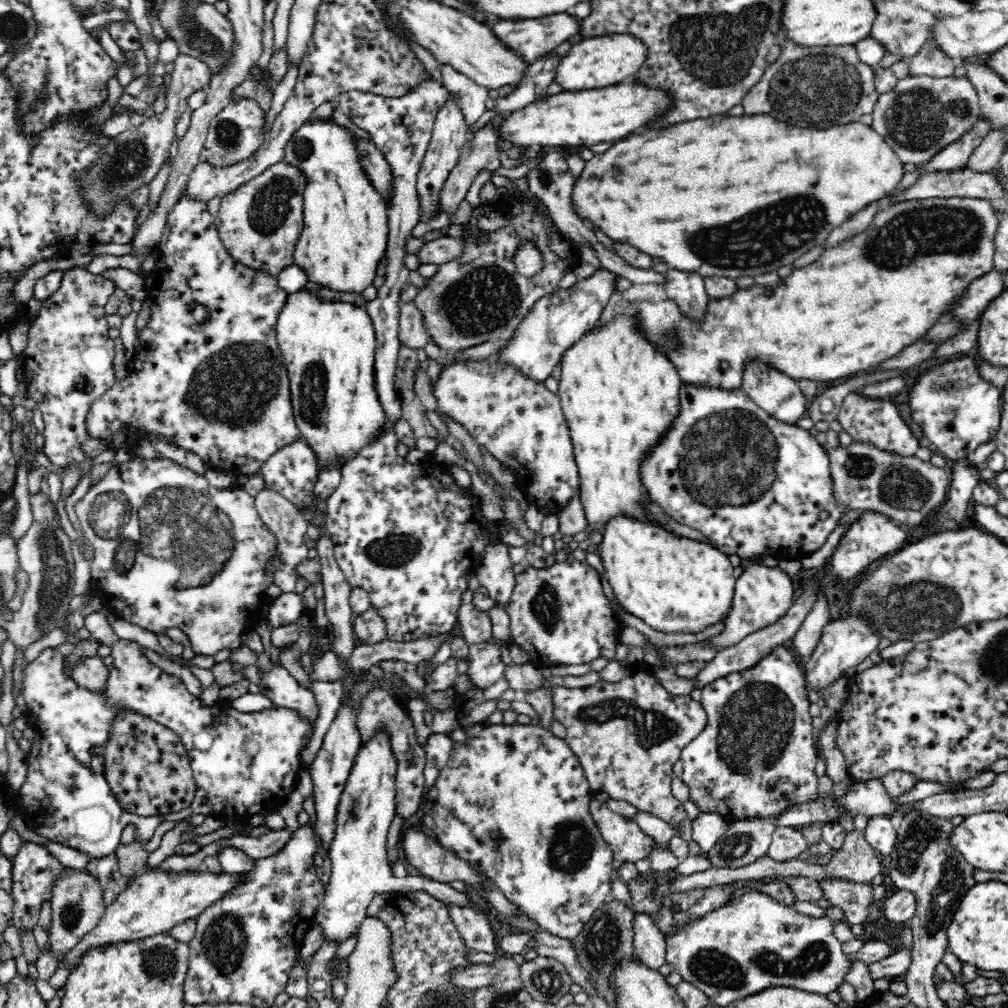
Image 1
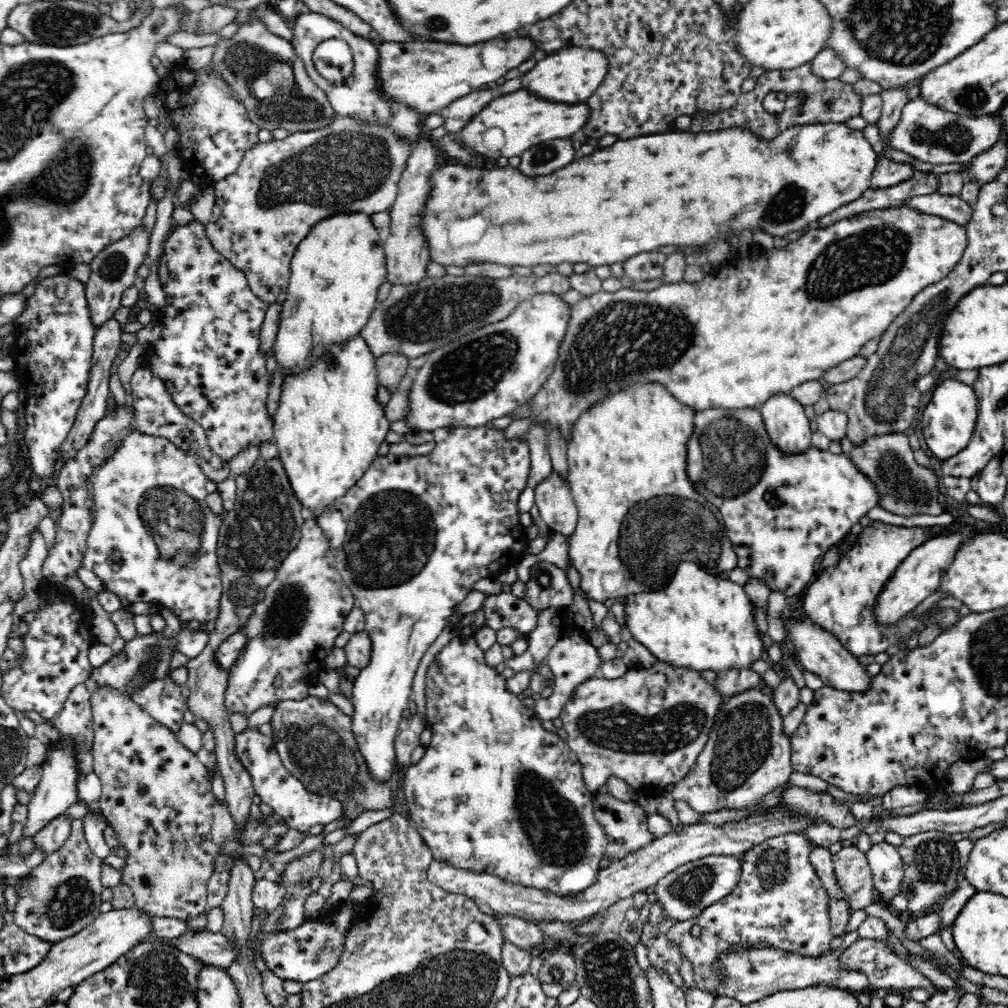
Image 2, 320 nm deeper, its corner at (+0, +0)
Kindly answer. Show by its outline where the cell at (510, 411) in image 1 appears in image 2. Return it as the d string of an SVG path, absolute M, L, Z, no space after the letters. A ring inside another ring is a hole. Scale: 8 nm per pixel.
M553 472L535 486L535 504L545 527L567 537L574 532L579 512L570 492L569 481L562 480Z

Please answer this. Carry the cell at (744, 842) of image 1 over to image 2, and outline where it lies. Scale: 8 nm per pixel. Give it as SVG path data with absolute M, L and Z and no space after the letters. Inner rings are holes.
M710 855L681 864L676 870L659 878L653 886L652 901L658 901L664 913L677 922L695 919L705 908L730 894L740 878L739 856Z

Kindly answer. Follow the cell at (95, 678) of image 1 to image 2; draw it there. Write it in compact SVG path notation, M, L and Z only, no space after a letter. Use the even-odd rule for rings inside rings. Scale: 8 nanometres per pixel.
M98 690L91 694L91 712L93 713L92 730L94 731L94 738L92 740L92 764L94 773L100 778L101 781L101 798L100 798L100 814L106 818L108 827L114 829L114 833L118 837L118 846L124 848L127 852L124 859L124 868L120 871L120 882L128 885L130 892L134 895L135 908L146 911L151 917L176 917L184 922L189 921L191 918L196 918L198 914L202 914L206 910L206 885L214 874L216 857L222 853L222 845L224 842L238 841L242 845L252 846L259 844L266 852L269 850L274 851L277 844L284 838L289 825L284 821L270 822L266 819L270 816L248 816L246 822L237 824L231 817L230 809L227 807L227 802L224 798L216 798L211 788L211 778L206 765L198 761L196 753L190 751L183 743L178 741L178 737L174 731L168 726L162 725L157 722L148 712L142 711L142 708L136 704L132 699L123 696L116 690Z

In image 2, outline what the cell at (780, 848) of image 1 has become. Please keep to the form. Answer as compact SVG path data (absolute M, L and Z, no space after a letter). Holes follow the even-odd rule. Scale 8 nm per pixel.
M800 832L780 834L772 838L767 838L764 842L754 844L742 855L739 856L740 859L740 878L738 878L738 884L734 887L734 890L730 891L730 894L726 894L724 898L721 898L718 902L708 906L702 910L702 912L695 918L687 920L686 922L676 922L671 928L666 937L672 945L676 945L680 949L682 956L686 957L686 961L690 961L692 965L692 976L693 976L693 986L698 987L712 995L714 998L720 996L719 990L723 987L725 983L725 972L721 970L719 962L732 951L737 951L738 949L782 949L786 953L798 954L800 956L808 957L818 957L823 953L830 950L830 942L832 942L833 934L831 932L831 923L829 917L829 898L820 882L818 873L810 862L810 853L812 850L812 844L810 840L801 835Z

